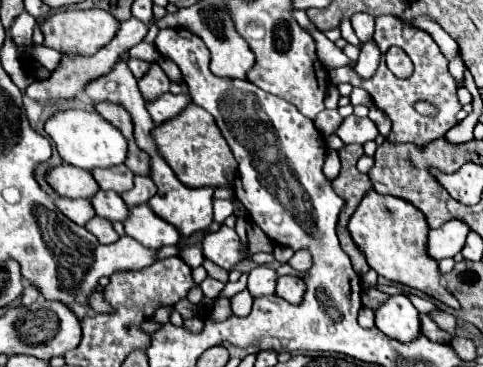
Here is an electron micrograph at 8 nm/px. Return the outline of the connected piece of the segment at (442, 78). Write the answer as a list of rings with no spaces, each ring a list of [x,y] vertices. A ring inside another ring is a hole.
[[[380,16],[376,18],[376,32],[374,32],[374,42],[378,44],[380,52],[384,54],[390,46],[400,46],[414,62],[414,74],[406,80],[400,80],[396,78],[386,62],[384,62],[384,56],[380,60],[380,68],[376,70],[376,74],[370,78],[370,80],[360,80],[360,76],[350,70],[350,68],[336,68],[336,70],[330,70],[330,80],[334,84],[342,84],[342,82],[350,82],[352,86],[360,86],[364,88],[374,104],[392,120],[392,132],[388,136],[388,140],[392,142],[414,142],[414,144],[428,144],[430,140],[436,140],[440,136],[444,136],[458,120],[456,120],[456,112],[460,110],[460,102],[458,102],[458,96],[456,96],[456,88],[460,88],[462,84],[458,84],[450,72],[448,72],[448,60],[444,58],[444,54],[440,52],[438,44],[430,38],[430,34],[422,32],[420,28],[414,28],[414,26],[406,26],[402,24],[398,18],[392,18],[392,16]],[[416,102],[430,102],[438,112],[436,116],[424,116],[424,114],[418,114],[414,104]]]

